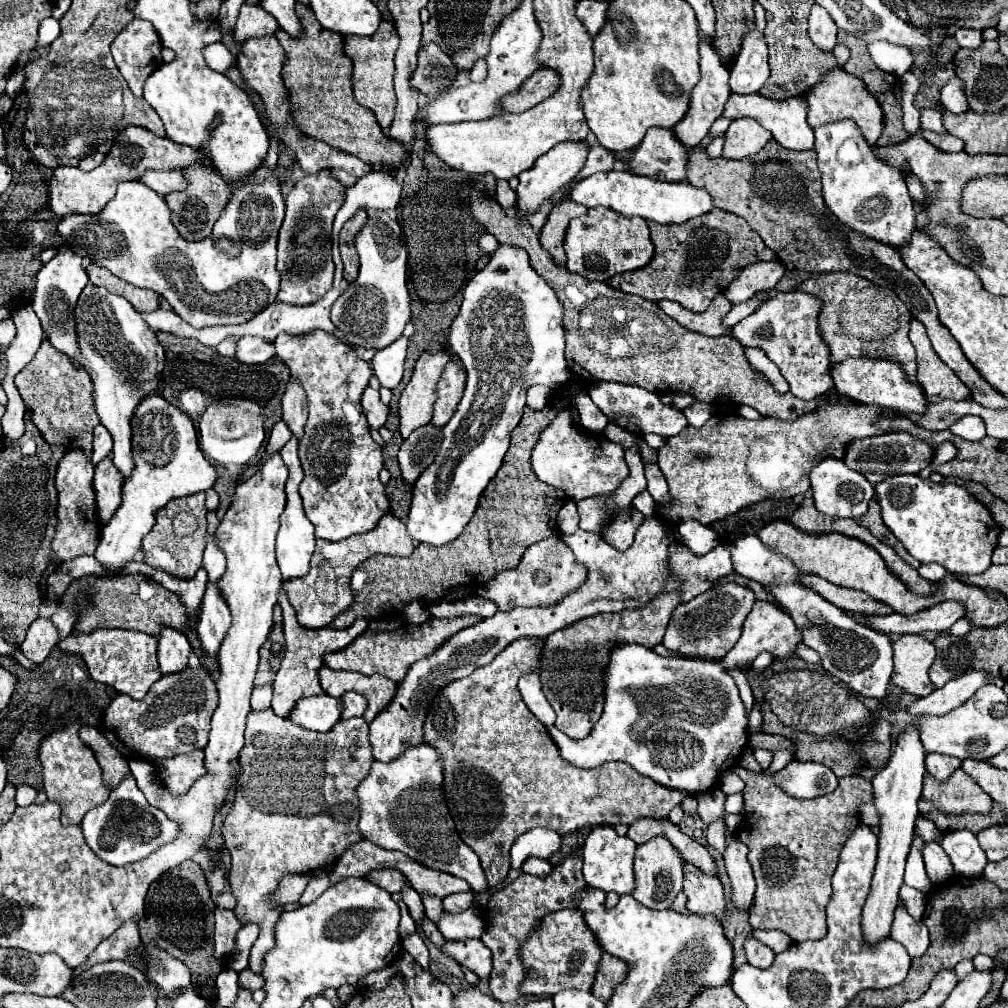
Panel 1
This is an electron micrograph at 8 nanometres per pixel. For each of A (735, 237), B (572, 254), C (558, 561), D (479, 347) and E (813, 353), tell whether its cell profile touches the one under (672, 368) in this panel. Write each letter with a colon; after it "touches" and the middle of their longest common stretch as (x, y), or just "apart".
A: touches (630, 293)
B: touches (583, 275)
C: apart
D: touches (553, 291)
E: touches (808, 400)

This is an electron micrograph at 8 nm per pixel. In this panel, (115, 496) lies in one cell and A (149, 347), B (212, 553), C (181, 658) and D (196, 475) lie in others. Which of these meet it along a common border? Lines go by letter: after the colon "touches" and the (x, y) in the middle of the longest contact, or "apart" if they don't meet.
A: touches (116, 468)
B: apart
C: apart
D: touches (118, 507)

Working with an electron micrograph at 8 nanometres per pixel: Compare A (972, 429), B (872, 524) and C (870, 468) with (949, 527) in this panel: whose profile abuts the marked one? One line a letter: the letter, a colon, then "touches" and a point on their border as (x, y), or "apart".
A: apart
B: touches (893, 533)
C: touches (896, 474)

